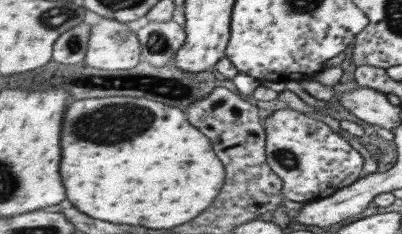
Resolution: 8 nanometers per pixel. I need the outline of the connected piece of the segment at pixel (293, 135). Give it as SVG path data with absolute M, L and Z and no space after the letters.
M284 108L272 111L263 125L266 162L281 179L284 199L307 203L326 198L362 175L363 158L326 119Z

